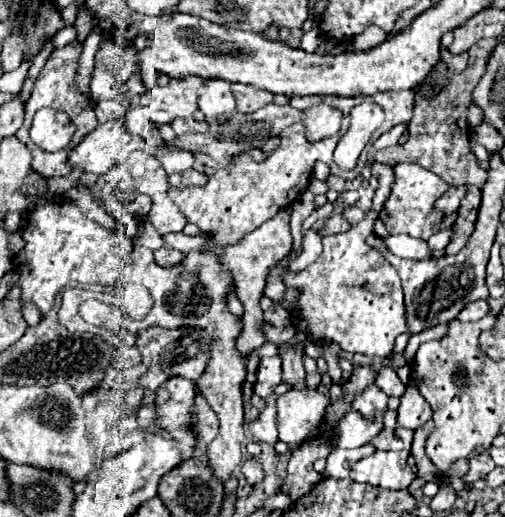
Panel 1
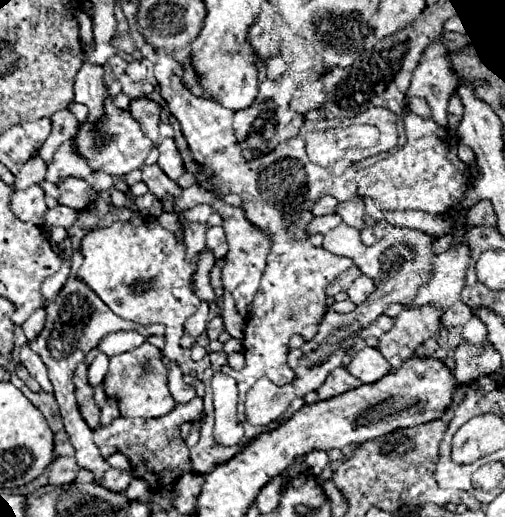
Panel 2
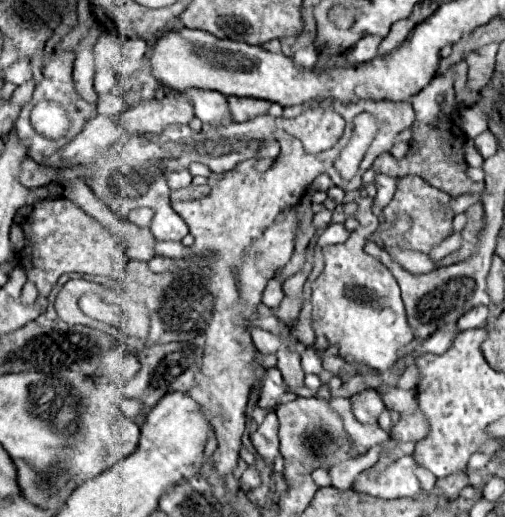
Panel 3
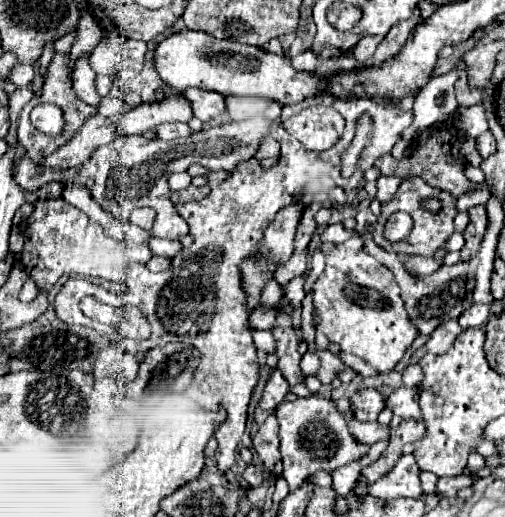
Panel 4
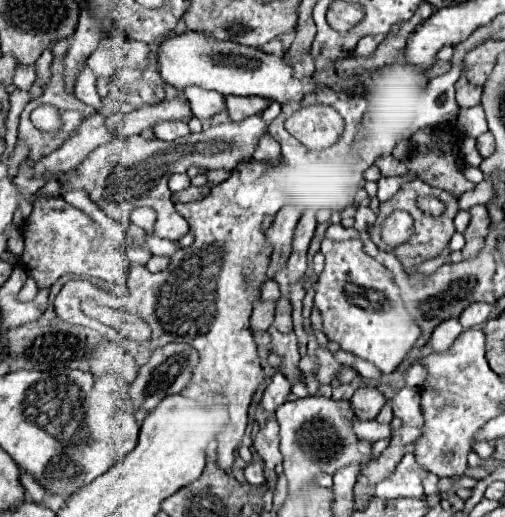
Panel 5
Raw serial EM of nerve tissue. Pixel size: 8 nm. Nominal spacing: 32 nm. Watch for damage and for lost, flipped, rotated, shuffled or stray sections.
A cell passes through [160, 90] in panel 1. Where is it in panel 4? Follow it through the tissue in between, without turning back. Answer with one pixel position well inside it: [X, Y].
[147, 117]

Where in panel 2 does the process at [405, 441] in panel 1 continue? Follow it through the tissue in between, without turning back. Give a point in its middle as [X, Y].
[33, 171]

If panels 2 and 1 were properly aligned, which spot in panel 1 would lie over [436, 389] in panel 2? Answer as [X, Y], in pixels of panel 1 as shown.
[169, 40]

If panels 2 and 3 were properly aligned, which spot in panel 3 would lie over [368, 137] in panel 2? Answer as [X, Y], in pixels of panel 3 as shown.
[90, 300]

